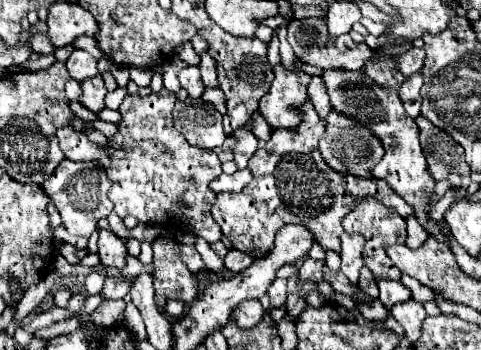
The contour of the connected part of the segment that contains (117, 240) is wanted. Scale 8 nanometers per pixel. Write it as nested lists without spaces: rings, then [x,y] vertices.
[[[100,230],[100,240],[98,240],[98,254],[102,264],[114,266],[114,268],[124,268],[126,266],[126,246],[124,240],[110,230]]]

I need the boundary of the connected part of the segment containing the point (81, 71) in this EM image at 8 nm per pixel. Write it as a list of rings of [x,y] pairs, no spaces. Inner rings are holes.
[[[72,50],[70,58],[66,60],[66,68],[70,72],[72,78],[76,78],[78,82],[82,82],[84,78],[90,78],[90,76],[96,76],[98,74],[98,68],[96,68],[96,60],[84,52],[84,50]]]

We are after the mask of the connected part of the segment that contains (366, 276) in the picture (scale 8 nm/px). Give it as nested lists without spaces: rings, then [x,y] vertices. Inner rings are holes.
[[[364,266],[360,272],[360,280],[358,280],[358,288],[370,296],[370,298],[378,298],[378,286],[376,286],[376,278],[372,276],[372,272]]]

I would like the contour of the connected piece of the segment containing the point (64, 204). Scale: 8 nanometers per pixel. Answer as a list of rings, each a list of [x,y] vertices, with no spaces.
[[[66,158],[56,166],[54,174],[44,182],[42,188],[48,194],[48,198],[56,204],[56,208],[60,210],[66,230],[70,234],[88,238],[96,230],[98,220],[106,218],[114,208],[114,204],[108,198],[110,186],[112,182],[108,180],[102,166],[92,164],[92,162],[72,162]]]

